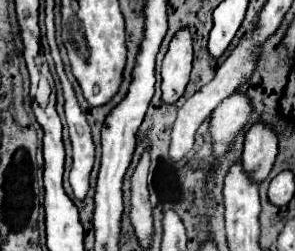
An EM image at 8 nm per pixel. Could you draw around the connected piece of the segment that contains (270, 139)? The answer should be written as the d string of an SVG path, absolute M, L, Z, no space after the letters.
M259 120L245 132L245 150L243 150L243 166L249 176L257 182L267 178L275 164L277 156L277 134L271 124Z

